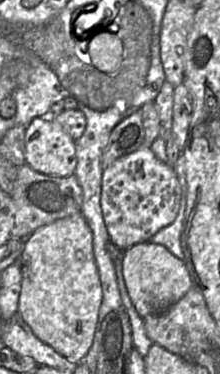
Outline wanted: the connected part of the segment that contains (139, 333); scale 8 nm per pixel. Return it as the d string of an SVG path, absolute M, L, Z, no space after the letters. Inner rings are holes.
M120 250L119 258L117 258L114 263L118 281L118 288L124 308L130 319L134 346L136 347L139 354L143 358L145 358L153 342L147 336L144 319L136 311L126 288L123 277L123 257L125 251L126 250Z

